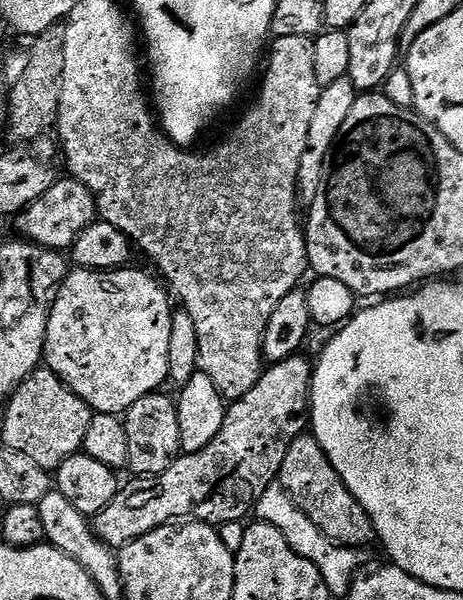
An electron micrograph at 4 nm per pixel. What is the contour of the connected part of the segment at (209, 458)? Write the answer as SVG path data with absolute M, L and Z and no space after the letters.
M305 354L292 356L278 364L269 364L262 371L259 382L255 382L255 386L247 390L243 398L232 401L226 407L223 430L219 430L219 434L215 434L215 438L203 446L203 450L182 454L170 468L163 470L163 474L130 479L126 488L124 485L118 490L115 498L111 498L111 502L107 502L107 506L103 506L103 510L92 517L95 534L108 548L120 550L151 530L186 518L214 526L244 521L244 516L248 512L250 515L256 509L259 498L263 498L263 490L267 490L280 477L283 458L287 458L291 442L295 442L295 438L302 435L310 423L309 387L312 385L313 364Z

